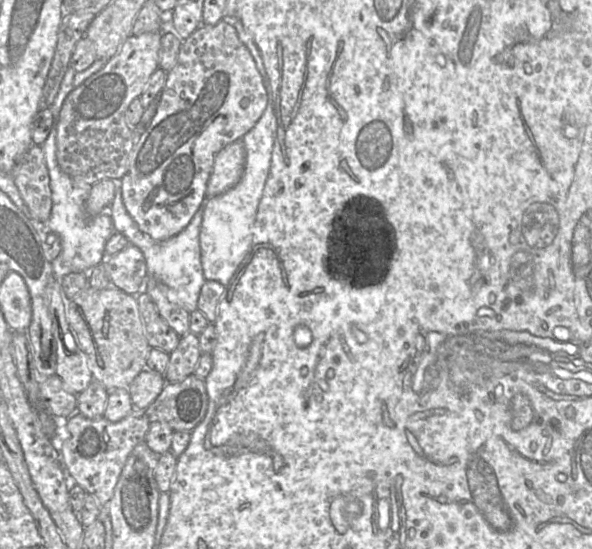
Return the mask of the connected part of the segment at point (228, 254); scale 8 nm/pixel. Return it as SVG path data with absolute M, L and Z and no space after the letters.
M224 17L222 20L233 25L241 42L250 51L265 86L268 103L255 126L242 140L245 148L245 167L239 182L226 192L206 199L200 230L201 262L204 278L229 286L238 269L245 261L249 250L254 246L254 226L266 180L269 175L272 152L276 138L277 120L273 106L274 98L268 75L261 55L251 34L237 17Z

